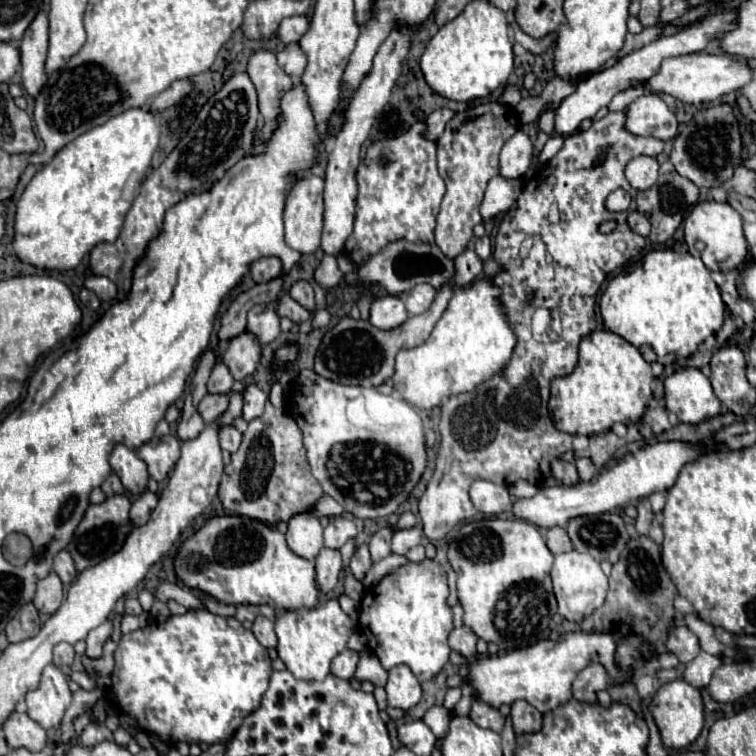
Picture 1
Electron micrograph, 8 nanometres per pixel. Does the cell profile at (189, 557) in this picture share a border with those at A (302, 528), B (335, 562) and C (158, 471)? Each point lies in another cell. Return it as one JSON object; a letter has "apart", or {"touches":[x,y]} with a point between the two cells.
{"A":{"touches":[294,552]},"B":{"touches":[316,580]},"C":"apart"}

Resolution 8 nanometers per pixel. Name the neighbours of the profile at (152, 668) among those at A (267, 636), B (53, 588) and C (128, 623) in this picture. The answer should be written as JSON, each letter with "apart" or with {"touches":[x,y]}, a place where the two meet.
{"A":{"touches":[258,640]},"B":"apart","C":{"touches":[135,629]}}

